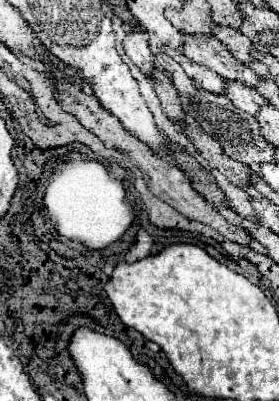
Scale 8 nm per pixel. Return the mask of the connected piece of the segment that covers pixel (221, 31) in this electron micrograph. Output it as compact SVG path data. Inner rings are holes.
M215 25L213 27L213 33L219 41L223 41L235 57L239 57L243 63L247 61L255 61L253 57L253 43L251 39L247 39L247 35L243 35L241 31L237 29L231 29L231 27L221 27L221 25Z

